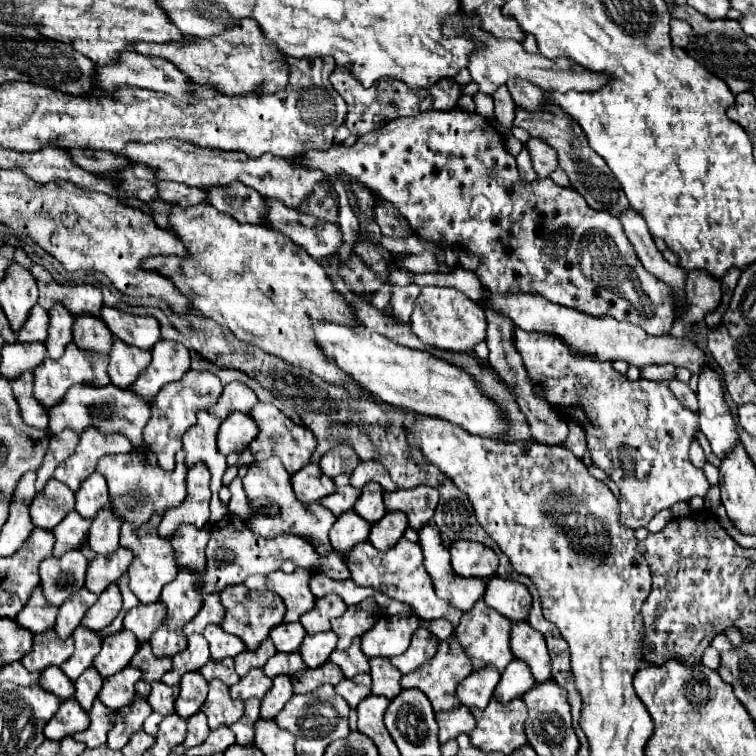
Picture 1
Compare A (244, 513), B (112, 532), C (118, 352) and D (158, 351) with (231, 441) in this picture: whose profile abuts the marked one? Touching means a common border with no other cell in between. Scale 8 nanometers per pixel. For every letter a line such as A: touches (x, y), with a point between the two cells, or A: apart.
A: apart
B: apart
C: apart
D: apart

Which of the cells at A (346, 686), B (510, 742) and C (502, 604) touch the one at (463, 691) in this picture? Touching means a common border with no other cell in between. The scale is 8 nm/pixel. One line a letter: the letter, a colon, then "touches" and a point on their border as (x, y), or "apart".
A: apart
B: touches (482, 708)
C: apart

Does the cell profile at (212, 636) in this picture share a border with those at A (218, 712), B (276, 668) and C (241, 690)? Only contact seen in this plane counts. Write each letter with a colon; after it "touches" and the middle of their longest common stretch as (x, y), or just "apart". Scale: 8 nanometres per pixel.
A: apart
B: apart
C: apart

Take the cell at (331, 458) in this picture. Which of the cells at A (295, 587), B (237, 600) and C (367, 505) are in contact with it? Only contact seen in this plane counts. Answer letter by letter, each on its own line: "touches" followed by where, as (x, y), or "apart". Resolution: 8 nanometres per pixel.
A: apart
B: apart
C: apart

